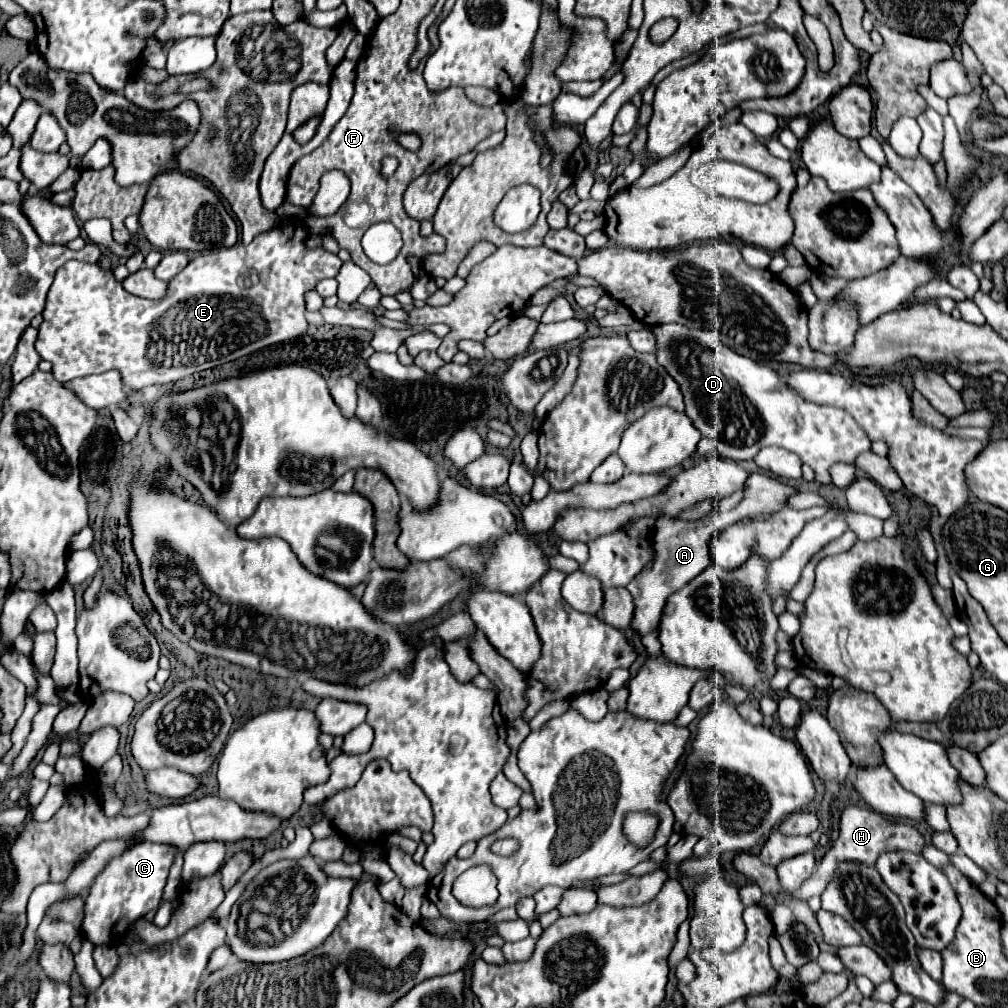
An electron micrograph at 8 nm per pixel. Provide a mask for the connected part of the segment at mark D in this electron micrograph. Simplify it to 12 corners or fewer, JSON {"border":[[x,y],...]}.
{"border":[[655,326],[657,360],[723,458],[779,446],[827,484],[869,450],[713,332]]}

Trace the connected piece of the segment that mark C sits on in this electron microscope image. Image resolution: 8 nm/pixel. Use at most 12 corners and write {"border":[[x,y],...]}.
{"border":[[175,848],[111,858],[85,896],[83,938],[115,946],[157,910]]}

